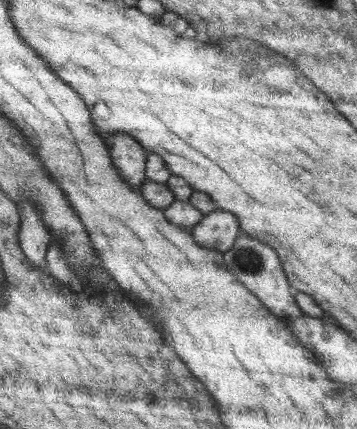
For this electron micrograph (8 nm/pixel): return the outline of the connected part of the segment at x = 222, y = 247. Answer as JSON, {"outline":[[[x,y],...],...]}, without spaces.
{"outline":[[[218,211],[218,213],[209,213],[204,216],[193,227],[192,237],[194,242],[202,247],[224,253],[232,248],[234,240],[240,233],[238,229],[240,229],[238,219],[232,213]]]}

